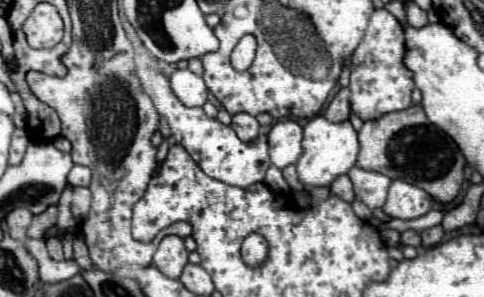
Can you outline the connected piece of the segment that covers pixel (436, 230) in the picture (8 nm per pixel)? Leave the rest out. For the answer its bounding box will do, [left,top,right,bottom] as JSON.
[422,225,444,247]

